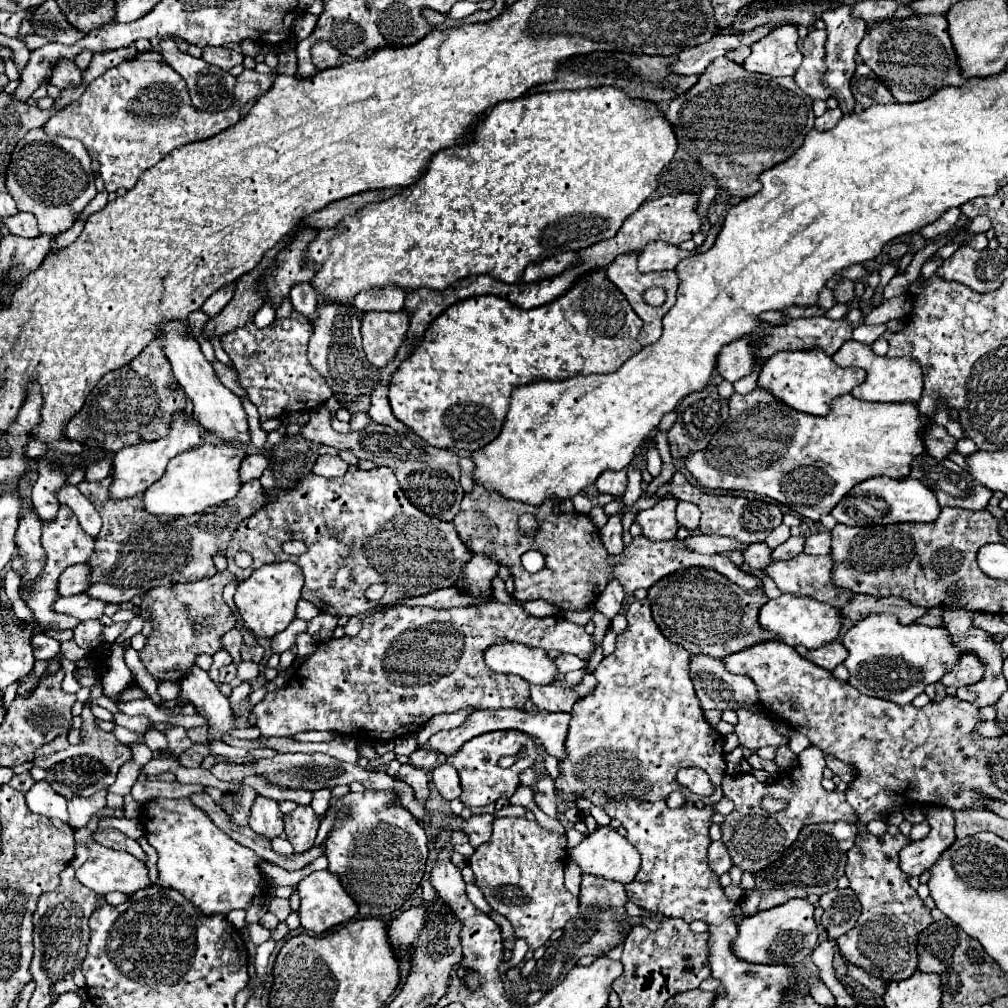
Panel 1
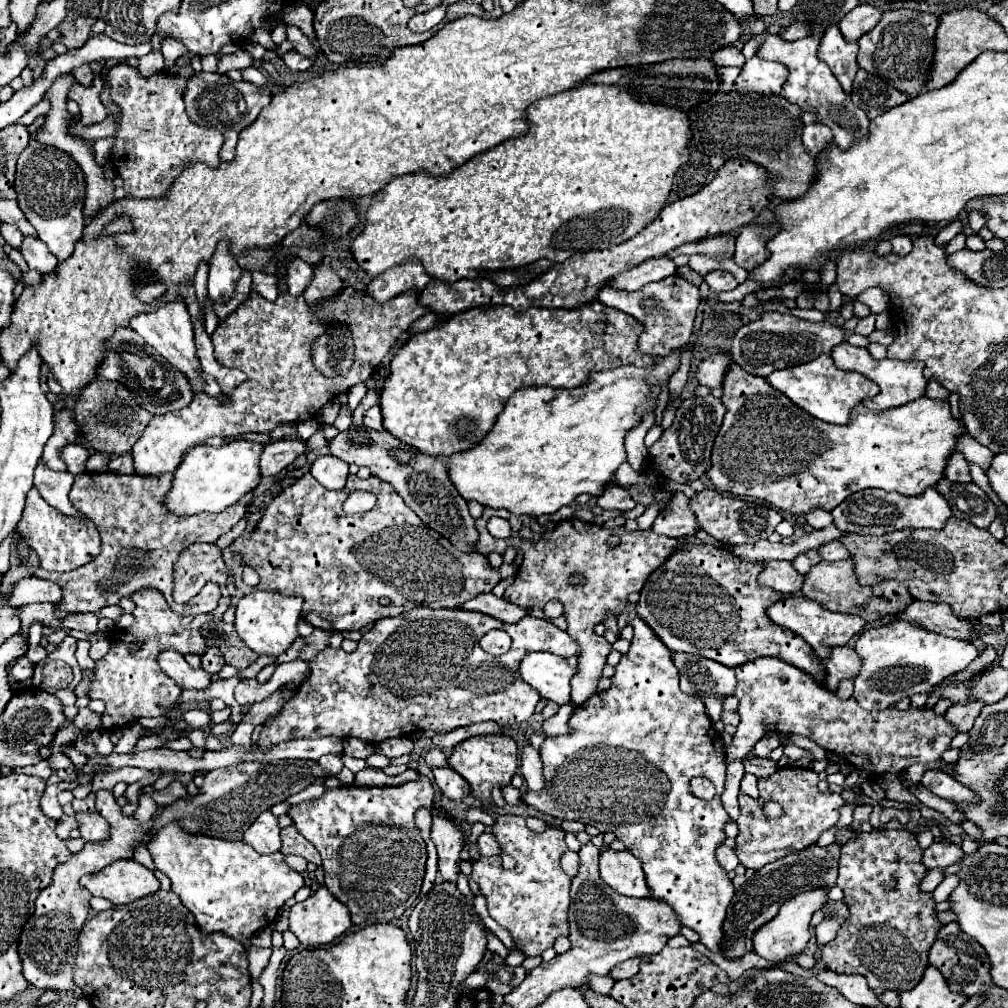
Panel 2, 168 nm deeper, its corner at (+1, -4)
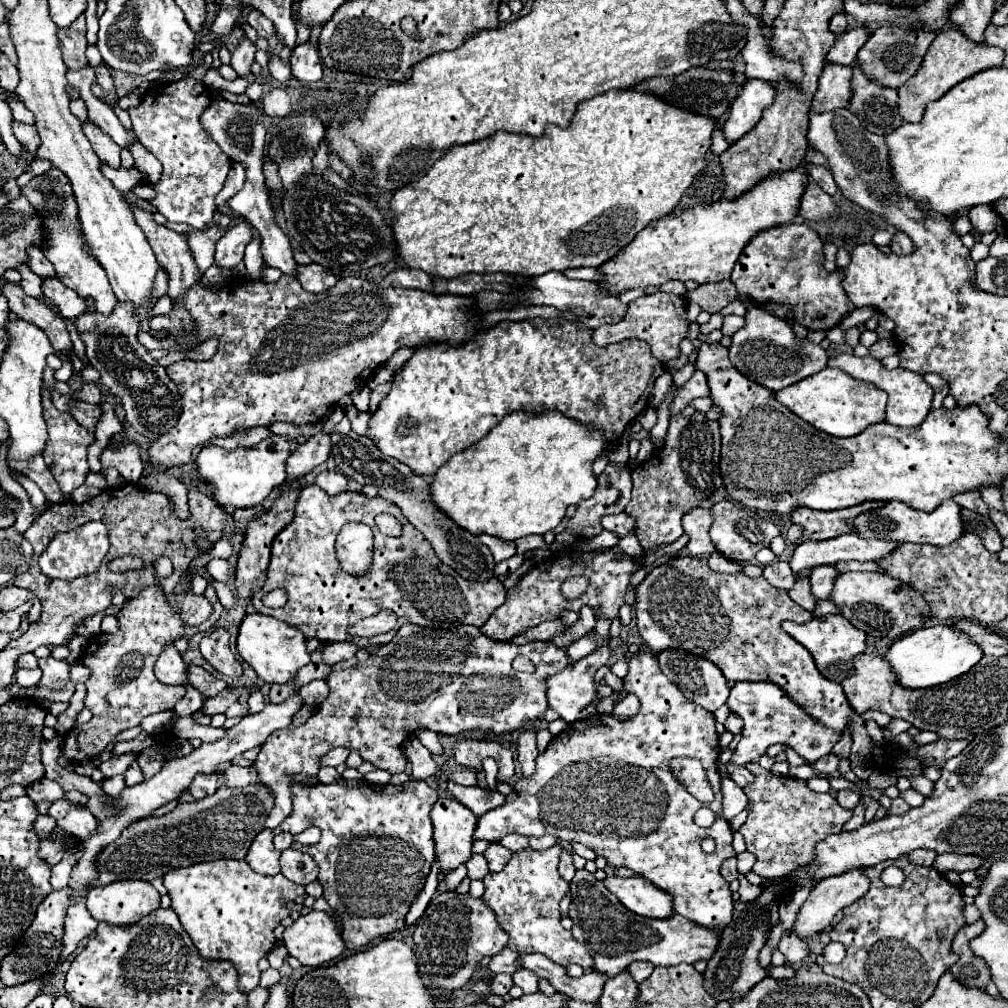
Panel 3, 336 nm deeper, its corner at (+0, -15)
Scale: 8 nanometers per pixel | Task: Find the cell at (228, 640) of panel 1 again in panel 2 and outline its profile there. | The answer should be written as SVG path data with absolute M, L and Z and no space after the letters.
M210 646L204 654L202 654L202 668L209 674L216 674L222 670L225 665L224 656L220 652L220 648Z

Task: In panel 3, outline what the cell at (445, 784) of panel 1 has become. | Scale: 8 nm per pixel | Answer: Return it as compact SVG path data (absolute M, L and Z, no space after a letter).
M449 781L447 787L449 787L451 797L455 797L465 807L469 807L477 817L499 807L505 801L505 795L501 795L497 791L483 789L483 787L463 787L463 785L457 785L453 781Z

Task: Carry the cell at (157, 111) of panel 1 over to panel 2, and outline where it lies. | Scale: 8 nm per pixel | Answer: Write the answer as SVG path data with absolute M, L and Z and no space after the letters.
M118 64L118 66L110 68L110 72L106 76L106 88L110 90L112 102L120 108L120 114L108 114L102 122L96 122L90 126L84 126L80 120L76 120L76 122L72 122L70 132L76 138L86 140L90 144L94 144L100 138L112 138L114 146L112 146L110 160L124 180L124 190L134 198L136 196L158 198L168 190L172 180L182 172L182 168L188 162L206 162L208 166L214 166L214 168L220 162L218 152L224 144L224 136L222 136L222 132L216 132L216 130L206 128L206 126L196 126L190 122L190 118L184 110L184 100L182 100L184 86L186 86L186 80L170 76L166 72L154 72L154 74L144 78L144 76L140 76L138 68L128 66L128 64Z

